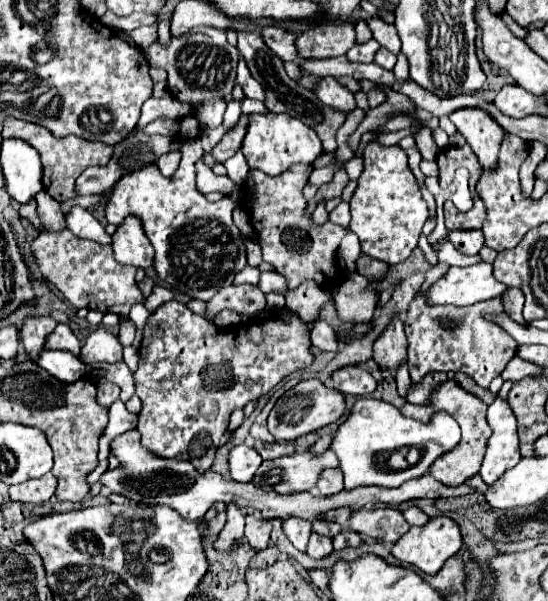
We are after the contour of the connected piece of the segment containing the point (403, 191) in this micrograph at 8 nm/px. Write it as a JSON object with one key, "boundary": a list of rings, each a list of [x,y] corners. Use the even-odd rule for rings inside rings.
{"boundary":[[[369,143],[363,151],[365,169],[359,177],[357,191],[351,199],[349,229],[359,235],[363,253],[389,265],[405,261],[417,247],[423,223],[429,217],[427,203],[421,197],[415,175],[407,165],[407,155],[397,145],[383,147]]]}

